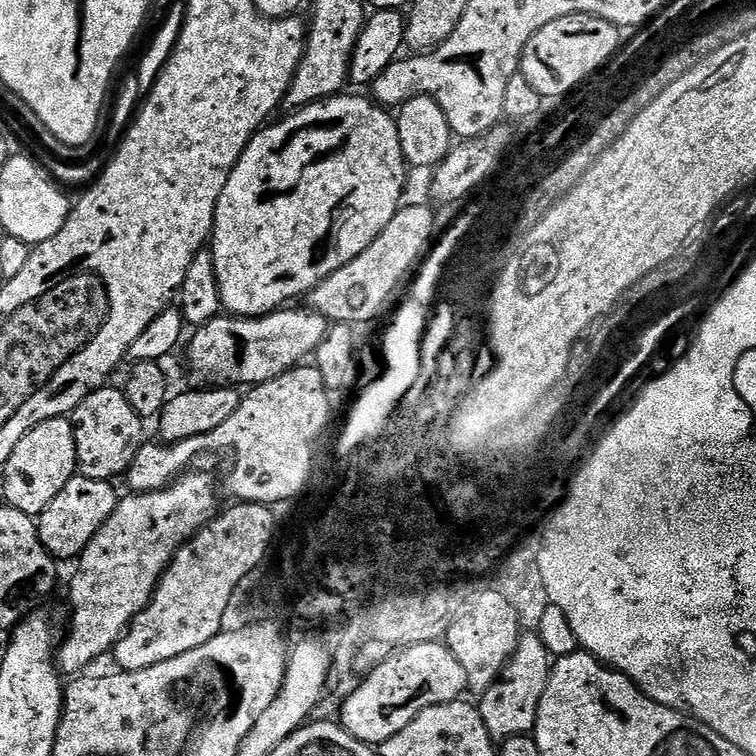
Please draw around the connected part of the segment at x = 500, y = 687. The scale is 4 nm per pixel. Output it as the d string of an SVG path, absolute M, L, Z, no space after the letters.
M521 635L514 654L508 659L508 665L504 668L502 678L495 680L478 700L480 717L493 741L503 742L515 736L535 733L538 706L546 690L548 673L551 672L552 665L553 661L546 646L542 646L539 636Z

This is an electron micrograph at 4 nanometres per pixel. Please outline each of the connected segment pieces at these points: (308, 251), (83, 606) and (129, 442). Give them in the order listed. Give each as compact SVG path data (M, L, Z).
M337 94L329 96L327 100L316 100L305 108L289 111L285 120L277 119L260 129L253 136L252 141L246 146L246 150L238 158L222 194L218 198L218 206L212 223L212 235L210 237L210 251L214 258L214 274L218 278L218 290L224 303L224 312L233 316L266 316L287 305L295 296L307 297L312 289L317 288L327 276L334 274L334 270L342 270L346 262L354 262L366 246L390 226L394 214L402 207L400 199L404 196L404 155L402 154L402 142L398 138L398 126L396 117L389 109L376 103L375 99L364 96L348 96L349 94Z
M189 470L176 477L165 488L157 492L137 492L128 497L117 499L114 514L106 518L102 530L94 534L90 546L78 557L80 569L72 576L72 585L68 588L68 600L72 603L72 621L68 624L68 633L63 633L58 644L58 667L65 677L72 678L83 673L99 656L113 651L117 641L127 632L132 619L152 600L160 579L168 569L168 563L176 557L181 544L187 544L196 533L201 532L211 520L215 520L220 500L216 497L218 480L208 472Z
M105 386L86 394L70 414L79 475L109 482L115 481L115 476L123 477L128 473L138 450L146 442L145 417L130 406L119 387L112 387Z

